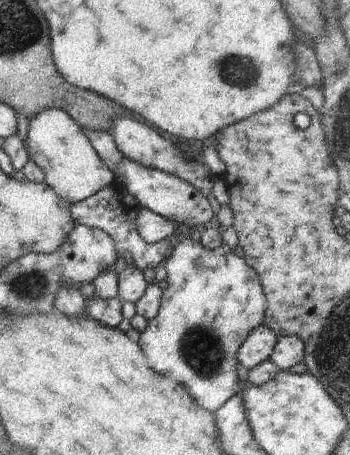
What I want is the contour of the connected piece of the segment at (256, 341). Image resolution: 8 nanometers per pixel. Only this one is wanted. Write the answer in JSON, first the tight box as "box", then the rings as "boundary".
{"box":[237,324,277,370],"boundary":[[[263,324],[255,326],[245,336],[245,340],[241,342],[241,346],[237,350],[237,362],[247,370],[255,368],[263,360],[269,359],[269,354],[273,351],[275,342],[277,342],[277,337],[269,328],[266,328]]]}

